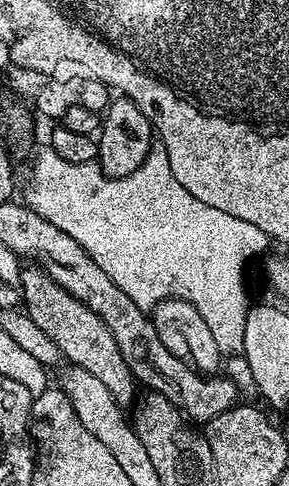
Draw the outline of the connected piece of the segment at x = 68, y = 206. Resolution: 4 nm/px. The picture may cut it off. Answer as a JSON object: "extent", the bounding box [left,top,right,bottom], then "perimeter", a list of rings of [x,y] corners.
{"extent":[22,143,269,395],"perimeter":[[[161,143],[152,144],[145,163],[141,163],[141,167],[137,167],[137,171],[133,171],[133,175],[125,175],[124,177],[107,177],[95,161],[68,163],[66,159],[61,159],[61,155],[57,155],[57,151],[43,147],[43,150],[31,161],[31,174],[27,177],[27,190],[24,191],[22,200],[34,213],[41,215],[41,219],[49,219],[49,223],[53,223],[53,227],[65,231],[65,235],[69,235],[69,239],[77,239],[77,243],[91,256],[93,263],[97,263],[97,267],[101,267],[101,271],[105,271],[105,275],[109,275],[109,279],[113,279],[113,283],[117,283],[117,287],[121,287],[121,291],[125,291],[125,295],[129,295],[129,299],[133,299],[133,303],[137,303],[137,307],[150,311],[155,308],[157,303],[170,297],[193,303],[193,307],[197,307],[197,311],[201,311],[201,319],[205,319],[205,323],[209,323],[209,331],[213,331],[213,335],[217,339],[220,354],[236,353],[237,355],[237,357],[229,358],[228,361],[226,358],[225,376],[238,387],[240,394],[247,395],[247,393],[254,394],[256,392],[249,363],[246,362],[243,355],[239,354],[242,354],[245,343],[245,325],[249,308],[247,264],[258,253],[266,251],[267,245],[269,246],[269,238],[263,234],[261,227],[253,227],[253,223],[245,223],[245,219],[237,219],[237,215],[229,215],[226,211],[217,211],[217,207],[209,207],[209,203],[201,203],[199,197],[194,197],[185,187],[181,187],[181,183],[177,183],[177,179],[169,167],[169,155]]]}

